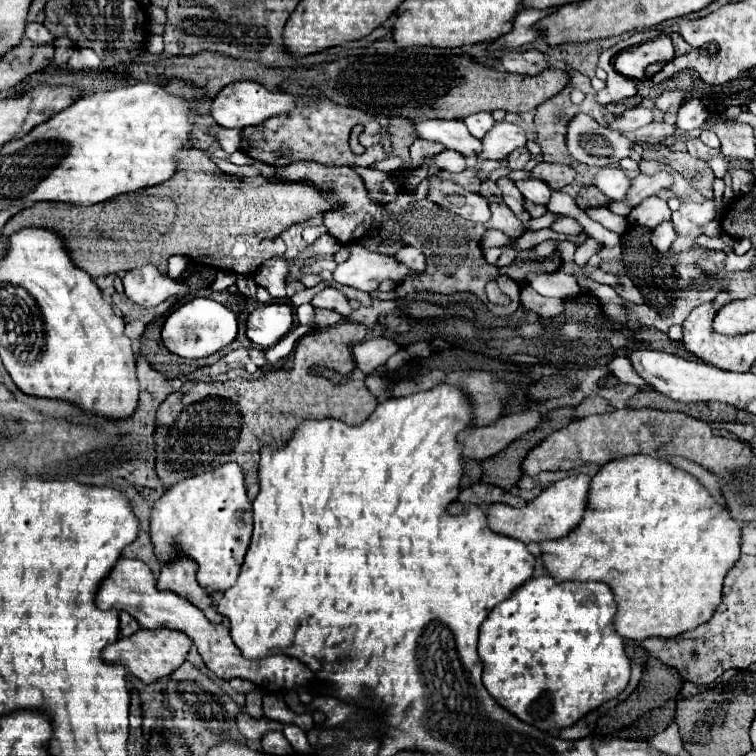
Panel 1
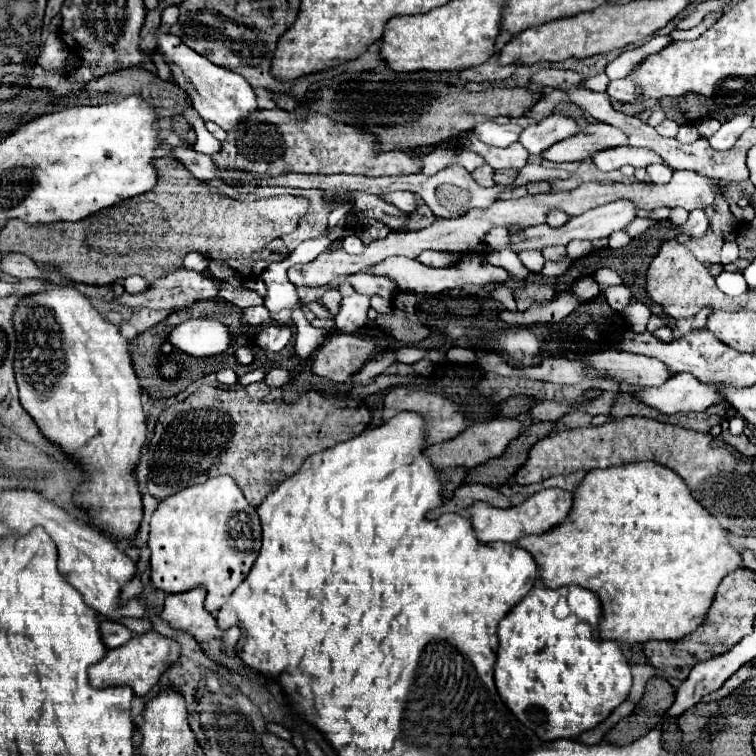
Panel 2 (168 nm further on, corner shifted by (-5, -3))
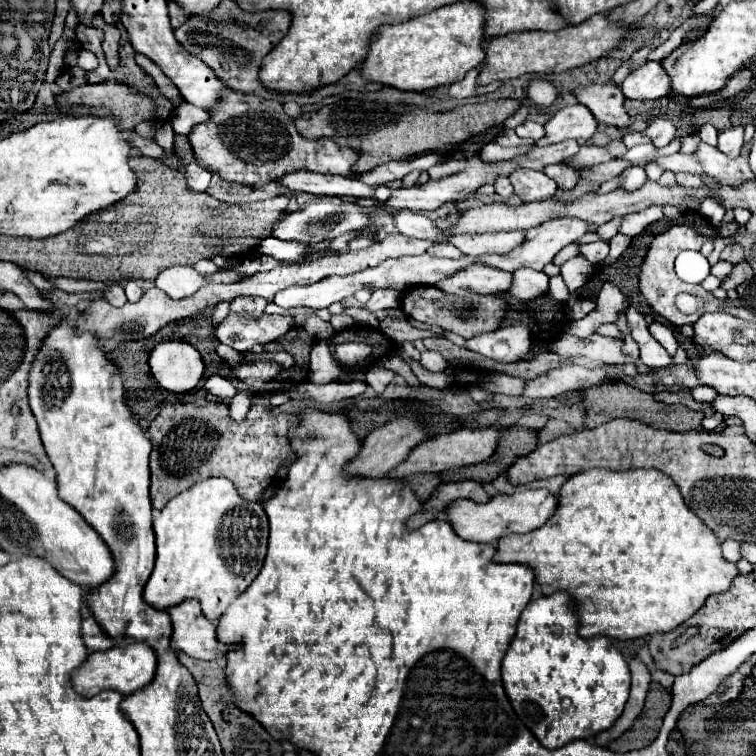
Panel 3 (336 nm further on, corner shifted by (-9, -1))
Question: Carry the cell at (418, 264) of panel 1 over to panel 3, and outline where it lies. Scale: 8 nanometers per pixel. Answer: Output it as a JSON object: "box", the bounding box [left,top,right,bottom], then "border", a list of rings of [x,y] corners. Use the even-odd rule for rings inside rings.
{"box":[427,243,463,259],"border":[[[451,243],[435,245],[435,247],[427,249],[427,253],[435,255],[435,257],[447,257],[447,259],[461,259],[461,257],[463,257],[463,253],[461,253],[455,245],[451,245]]]}

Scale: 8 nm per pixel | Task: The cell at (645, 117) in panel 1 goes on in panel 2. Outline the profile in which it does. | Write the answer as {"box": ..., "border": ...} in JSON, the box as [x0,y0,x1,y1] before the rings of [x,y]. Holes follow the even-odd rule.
{"box":[541,123,627,163],"border":[[[591,123],[577,135],[551,145],[547,151],[541,153],[541,159],[553,161],[553,163],[583,161],[593,157],[599,151],[605,151],[617,145],[627,145],[627,137],[623,131],[617,131],[615,127],[605,123]]]}

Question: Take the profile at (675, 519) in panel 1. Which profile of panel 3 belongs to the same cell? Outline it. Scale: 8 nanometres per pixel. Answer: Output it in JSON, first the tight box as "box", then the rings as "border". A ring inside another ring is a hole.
{"box":[495,469,739,641],"border":[[[591,469],[591,471],[583,471],[579,475],[573,475],[559,493],[559,507],[555,511],[555,515],[541,527],[535,529],[527,535],[509,535],[509,537],[501,537],[497,541],[497,555],[495,561],[499,563],[523,563],[533,567],[535,577],[539,571],[539,583],[543,587],[543,595],[553,595],[555,591],[567,591],[573,601],[577,603],[577,611],[581,617],[579,623],[579,635],[581,637],[611,637],[611,639],[621,639],[621,641],[629,641],[629,639],[639,639],[639,637],[647,637],[647,635],[655,635],[655,633],[669,633],[673,631],[677,625],[681,625],[683,621],[687,621],[691,615],[697,613],[697,609],[703,607],[705,599],[713,593],[721,593],[727,591],[731,587],[733,577],[739,573],[737,565],[727,561],[723,557],[721,551],[721,541],[719,537],[685,505],[679,487],[675,485],[675,481],[671,481],[671,477],[667,477],[663,471],[659,469],[629,469],[629,471],[607,471],[607,469]]]}

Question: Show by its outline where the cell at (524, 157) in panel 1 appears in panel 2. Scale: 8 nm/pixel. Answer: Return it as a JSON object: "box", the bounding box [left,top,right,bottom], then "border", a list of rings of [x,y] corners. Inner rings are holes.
{"box":[493,169,517,187],"border":[[[509,169],[493,171],[493,181],[495,181],[495,185],[507,187],[507,185],[511,185],[511,183],[515,181],[515,177],[517,177],[517,173],[515,173],[515,171],[509,171]]]}

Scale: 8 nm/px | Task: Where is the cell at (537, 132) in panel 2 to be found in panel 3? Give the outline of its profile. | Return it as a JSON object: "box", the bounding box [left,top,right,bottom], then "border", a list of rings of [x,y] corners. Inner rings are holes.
{"box":[535,105,597,147],"border":[[[567,105],[545,123],[545,135],[535,143],[547,147],[565,139],[589,139],[597,131],[597,121],[583,105]]]}

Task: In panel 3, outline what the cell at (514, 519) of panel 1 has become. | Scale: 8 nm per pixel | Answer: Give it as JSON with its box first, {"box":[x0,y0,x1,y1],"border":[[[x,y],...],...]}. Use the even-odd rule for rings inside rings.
{"box":[447,489,557,543],"border":[[[525,489],[513,495],[497,495],[483,505],[469,499],[457,499],[447,507],[447,513],[459,537],[477,543],[495,543],[511,533],[529,533],[539,529],[555,513],[555,509],[557,509],[557,495],[549,493],[547,489]]]}

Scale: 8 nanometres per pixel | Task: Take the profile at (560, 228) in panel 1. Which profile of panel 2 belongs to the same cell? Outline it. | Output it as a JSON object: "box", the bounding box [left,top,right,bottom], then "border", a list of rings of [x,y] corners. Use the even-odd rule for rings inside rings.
{"box":[567,241,593,259],"border":[[[571,241],[571,243],[567,245],[567,255],[569,255],[571,259],[579,259],[579,257],[589,255],[591,249],[593,249],[591,241]]]}

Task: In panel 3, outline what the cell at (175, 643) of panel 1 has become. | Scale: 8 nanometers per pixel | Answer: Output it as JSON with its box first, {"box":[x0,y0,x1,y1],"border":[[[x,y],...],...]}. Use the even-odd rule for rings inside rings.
{"box":[73,643,157,697],"border":[[[131,643],[125,647],[111,647],[107,651],[97,651],[89,655],[89,661],[83,663],[83,667],[73,673],[73,687],[85,697],[97,695],[99,691],[105,691],[105,689],[119,691],[121,695],[131,695],[153,681],[155,669],[157,669],[157,657],[151,645]]]}

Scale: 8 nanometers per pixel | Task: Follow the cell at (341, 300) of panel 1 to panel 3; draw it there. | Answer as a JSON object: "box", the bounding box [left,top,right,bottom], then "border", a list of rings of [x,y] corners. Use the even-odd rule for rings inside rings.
{"box":[363,291,401,313],"border":[[[375,291],[371,295],[371,299],[363,305],[363,309],[369,311],[369,313],[375,313],[379,309],[399,307],[399,301],[401,301],[401,293],[395,293],[395,291]]]}

